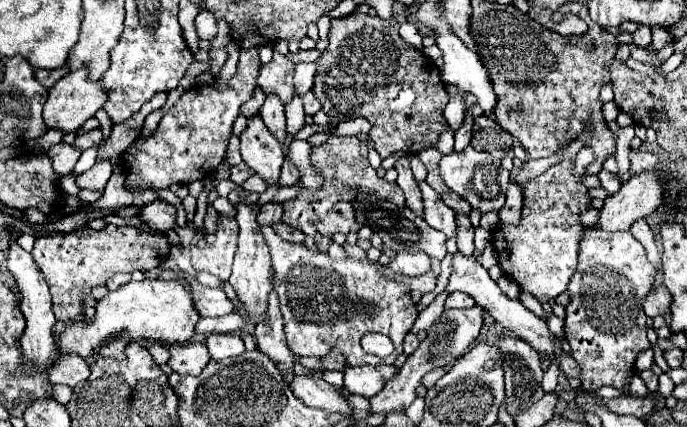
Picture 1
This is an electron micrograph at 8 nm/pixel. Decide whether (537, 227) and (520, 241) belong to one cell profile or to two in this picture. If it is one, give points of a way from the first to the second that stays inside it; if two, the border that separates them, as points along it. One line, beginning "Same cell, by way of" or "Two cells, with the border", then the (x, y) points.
Same cell, by way of (535, 236)

